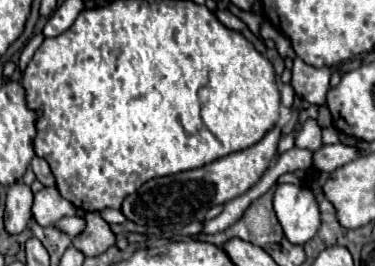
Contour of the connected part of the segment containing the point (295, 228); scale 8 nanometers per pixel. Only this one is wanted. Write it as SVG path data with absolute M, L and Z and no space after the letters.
M278 185L274 211L292 245L306 245L320 227L320 211L314 193L306 185Z

